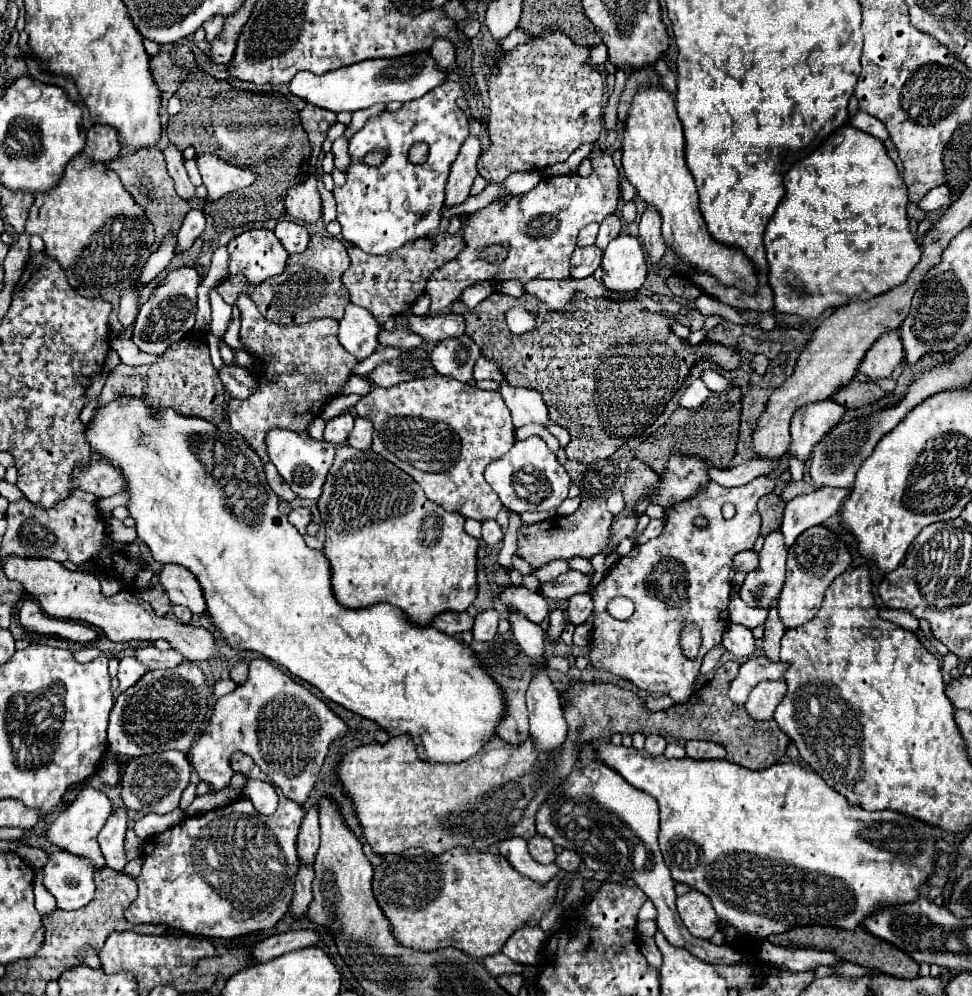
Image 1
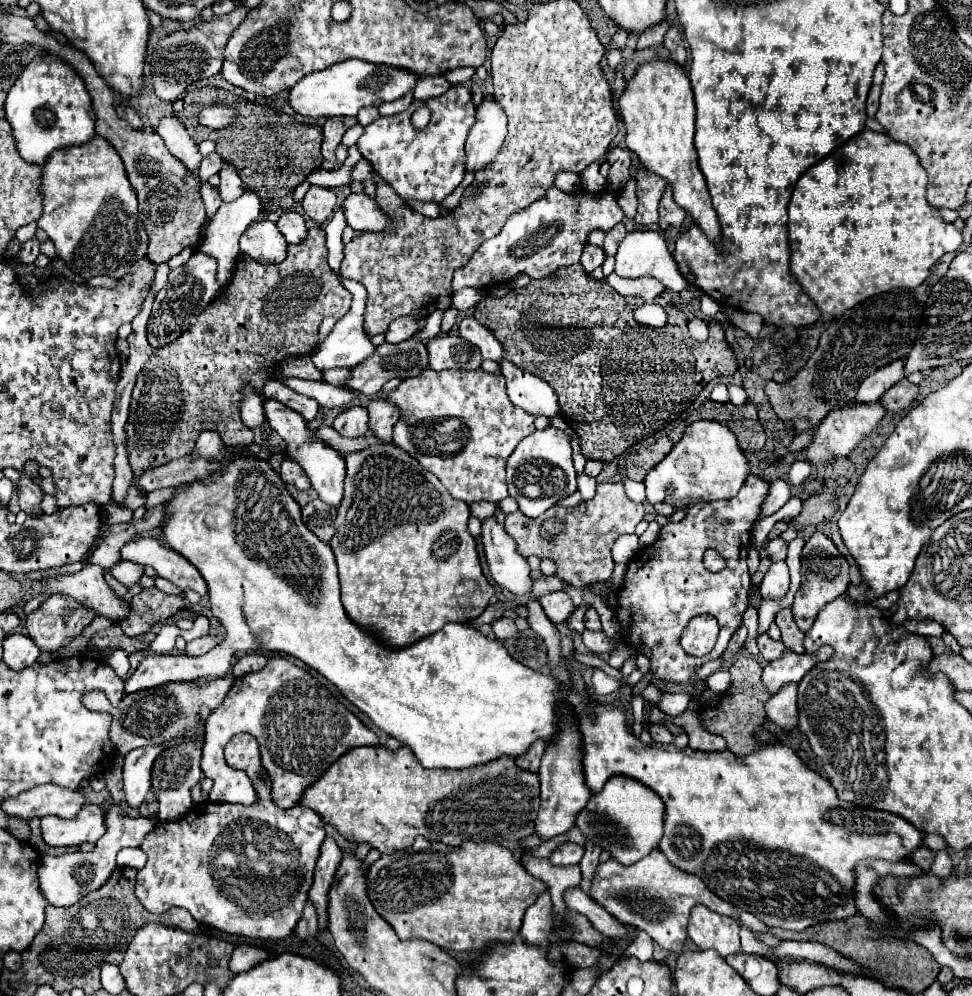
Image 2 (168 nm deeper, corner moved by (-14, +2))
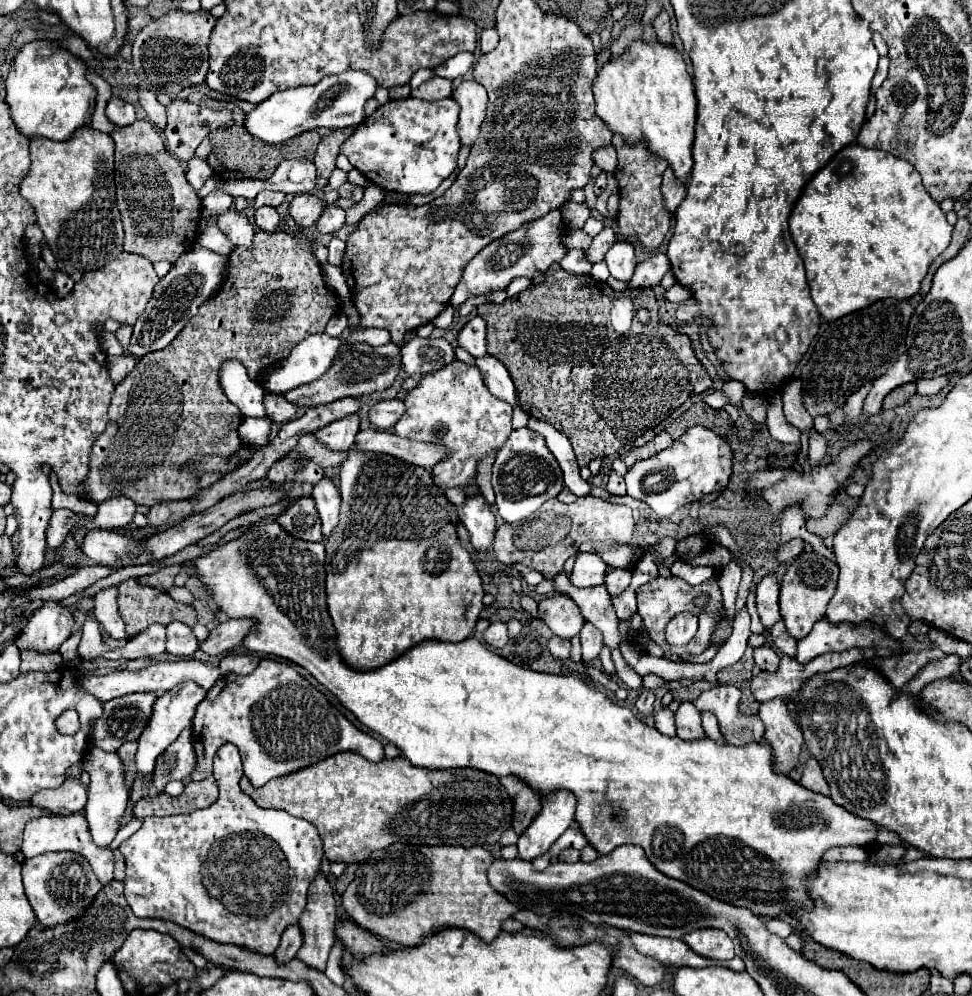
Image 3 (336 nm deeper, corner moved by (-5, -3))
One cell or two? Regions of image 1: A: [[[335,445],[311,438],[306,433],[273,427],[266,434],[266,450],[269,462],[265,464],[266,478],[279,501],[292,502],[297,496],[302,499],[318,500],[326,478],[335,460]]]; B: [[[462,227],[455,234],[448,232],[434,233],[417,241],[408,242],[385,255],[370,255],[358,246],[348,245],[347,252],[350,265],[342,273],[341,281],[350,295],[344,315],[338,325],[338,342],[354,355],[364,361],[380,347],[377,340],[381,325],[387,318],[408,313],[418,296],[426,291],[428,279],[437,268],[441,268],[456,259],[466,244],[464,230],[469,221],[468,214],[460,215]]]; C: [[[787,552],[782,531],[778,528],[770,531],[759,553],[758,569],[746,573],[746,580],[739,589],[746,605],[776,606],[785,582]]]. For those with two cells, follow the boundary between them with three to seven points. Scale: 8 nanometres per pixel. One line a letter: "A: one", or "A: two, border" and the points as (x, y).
A: two, border (272, 463), (277, 473), (297, 495)
B: two, border (350, 303), (356, 303), (363, 307), (380, 325)
C: one

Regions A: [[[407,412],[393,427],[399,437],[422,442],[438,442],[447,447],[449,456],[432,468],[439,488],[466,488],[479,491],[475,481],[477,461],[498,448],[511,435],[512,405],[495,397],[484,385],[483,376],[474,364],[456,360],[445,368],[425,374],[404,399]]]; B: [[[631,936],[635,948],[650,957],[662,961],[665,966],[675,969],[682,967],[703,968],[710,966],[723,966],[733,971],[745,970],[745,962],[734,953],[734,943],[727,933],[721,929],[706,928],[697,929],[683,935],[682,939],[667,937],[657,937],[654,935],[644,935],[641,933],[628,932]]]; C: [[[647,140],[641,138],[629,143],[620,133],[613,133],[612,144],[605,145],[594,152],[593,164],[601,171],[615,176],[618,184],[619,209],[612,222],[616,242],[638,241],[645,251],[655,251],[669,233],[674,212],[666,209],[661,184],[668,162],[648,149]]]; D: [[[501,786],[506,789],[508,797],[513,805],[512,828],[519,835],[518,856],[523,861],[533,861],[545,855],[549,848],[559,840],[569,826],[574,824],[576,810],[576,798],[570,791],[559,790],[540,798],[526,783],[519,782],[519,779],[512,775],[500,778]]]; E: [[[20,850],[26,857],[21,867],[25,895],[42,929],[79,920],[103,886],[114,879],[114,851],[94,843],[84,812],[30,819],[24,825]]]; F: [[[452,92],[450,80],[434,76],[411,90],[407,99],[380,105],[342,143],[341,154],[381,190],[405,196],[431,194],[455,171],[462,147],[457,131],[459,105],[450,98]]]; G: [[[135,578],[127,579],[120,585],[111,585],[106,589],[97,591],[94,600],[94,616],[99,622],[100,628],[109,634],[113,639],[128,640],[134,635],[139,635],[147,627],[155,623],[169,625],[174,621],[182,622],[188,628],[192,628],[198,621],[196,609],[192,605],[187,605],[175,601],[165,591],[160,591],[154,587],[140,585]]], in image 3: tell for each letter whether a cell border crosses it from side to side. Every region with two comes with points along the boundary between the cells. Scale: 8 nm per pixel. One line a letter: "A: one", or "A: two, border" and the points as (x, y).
A: one
B: two, border (682, 939), (694, 952), (701, 956), (719, 961), (728, 960), (736, 956)
C: two, border (612, 144), (617, 156), (617, 164), (612, 171), (613, 173)
D: two, border (540, 798), (538, 815), (519, 836)
E: two, border (25, 858), (47, 851), (69, 850), (76, 852), (86, 860), (95, 876), (103, 885)
F: two, border (411, 96), (426, 100), (449, 98)
G: two, border (120, 585), (116, 596), (116, 605), (128, 637)

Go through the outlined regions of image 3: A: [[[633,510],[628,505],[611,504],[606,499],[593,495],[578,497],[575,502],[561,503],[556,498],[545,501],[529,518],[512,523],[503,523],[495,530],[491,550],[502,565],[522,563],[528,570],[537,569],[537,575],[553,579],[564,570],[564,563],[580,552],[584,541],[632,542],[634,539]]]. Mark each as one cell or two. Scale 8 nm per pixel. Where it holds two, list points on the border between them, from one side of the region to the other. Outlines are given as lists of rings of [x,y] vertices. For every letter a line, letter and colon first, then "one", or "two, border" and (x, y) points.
A: one

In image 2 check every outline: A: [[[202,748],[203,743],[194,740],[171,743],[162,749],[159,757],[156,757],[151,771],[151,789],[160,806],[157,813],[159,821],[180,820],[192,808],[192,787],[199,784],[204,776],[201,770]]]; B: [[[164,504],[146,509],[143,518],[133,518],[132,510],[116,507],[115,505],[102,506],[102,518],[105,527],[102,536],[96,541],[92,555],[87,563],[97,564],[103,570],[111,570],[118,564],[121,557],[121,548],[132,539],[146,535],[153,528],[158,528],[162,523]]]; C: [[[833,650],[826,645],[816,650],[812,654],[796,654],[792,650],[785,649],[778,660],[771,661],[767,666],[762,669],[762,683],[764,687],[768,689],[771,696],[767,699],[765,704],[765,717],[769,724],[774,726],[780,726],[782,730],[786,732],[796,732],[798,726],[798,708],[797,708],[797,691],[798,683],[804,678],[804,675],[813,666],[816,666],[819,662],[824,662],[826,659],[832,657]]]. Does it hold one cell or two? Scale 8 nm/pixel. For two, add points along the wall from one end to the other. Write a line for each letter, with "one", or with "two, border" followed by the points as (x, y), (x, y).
A: one
B: two, border (133, 518), (128, 522), (105, 525)
C: two, border (797, 683), (784, 683), (771, 694)

